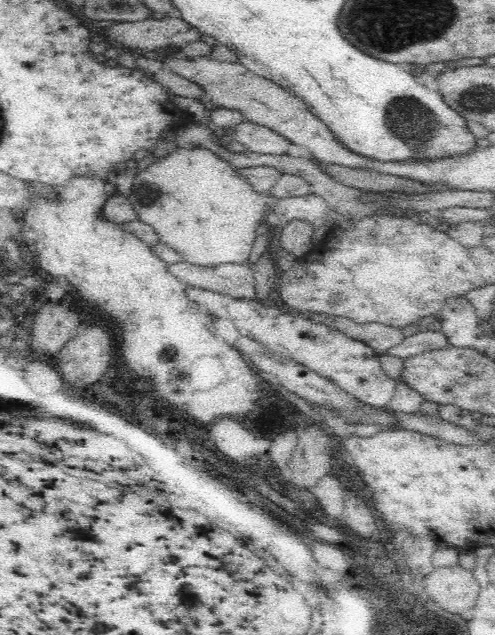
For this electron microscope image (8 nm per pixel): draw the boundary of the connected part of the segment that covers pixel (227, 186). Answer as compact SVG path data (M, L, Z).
M177 146L170 155L155 159L146 169L135 174L128 199L141 222L150 224L157 233L158 242L181 253L182 260L197 266L217 264L245 264L255 242L255 230L266 210L273 212L279 198L266 192L255 192L252 186L236 172L229 159L219 158L206 148Z

